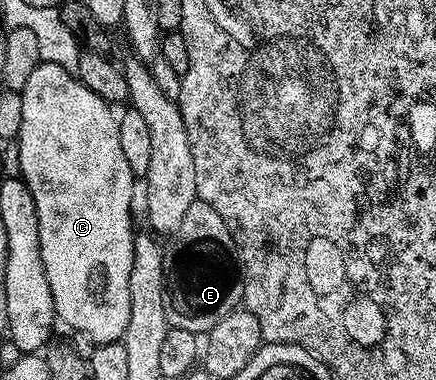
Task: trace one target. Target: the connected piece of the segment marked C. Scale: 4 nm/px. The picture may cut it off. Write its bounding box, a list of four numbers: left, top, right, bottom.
[18,61,136,345]

